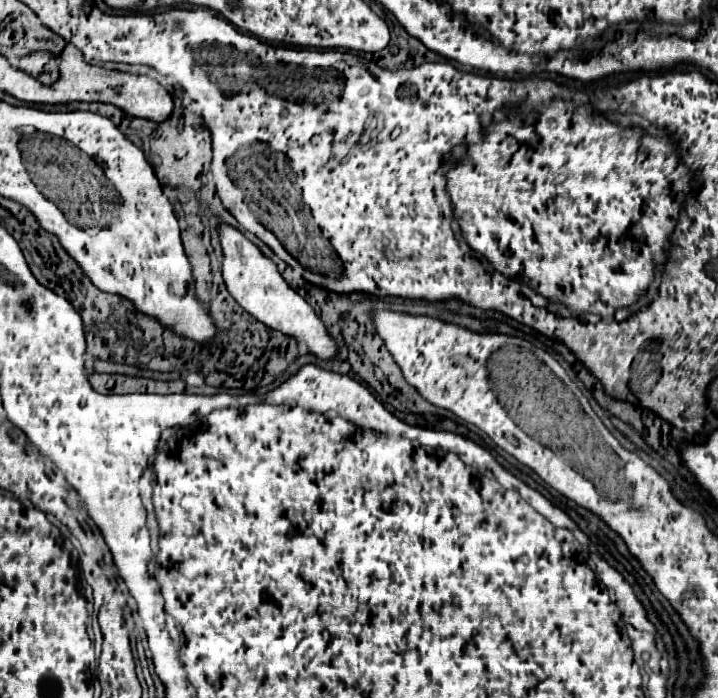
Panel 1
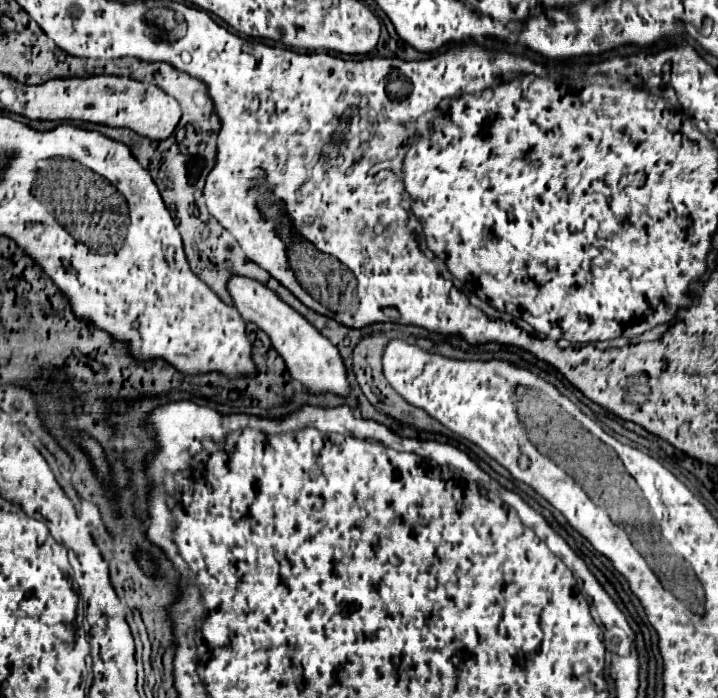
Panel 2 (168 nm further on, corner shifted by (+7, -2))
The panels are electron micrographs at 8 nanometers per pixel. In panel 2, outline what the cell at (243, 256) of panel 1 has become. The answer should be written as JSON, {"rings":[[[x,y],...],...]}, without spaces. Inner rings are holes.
{"rings":[[[240,274],[230,276],[228,292],[240,316],[246,322],[256,324],[260,330],[264,330],[270,336],[272,346],[284,358],[294,380],[304,384],[308,392],[334,392],[338,396],[348,396],[346,368],[338,348],[328,338],[324,338],[300,312],[296,312],[290,304],[280,300],[266,284],[248,276],[240,276]]]}

